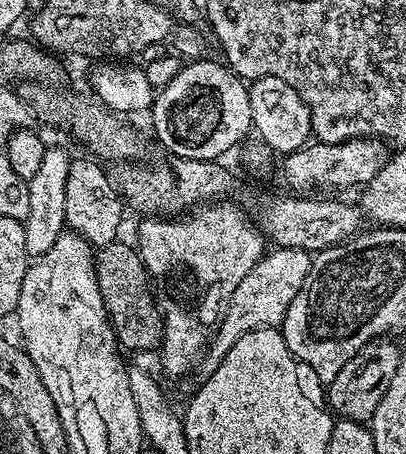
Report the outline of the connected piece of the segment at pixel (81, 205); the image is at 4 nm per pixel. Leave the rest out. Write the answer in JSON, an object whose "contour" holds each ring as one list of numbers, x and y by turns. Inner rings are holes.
{"contour":[[86,157,71,158,69,180,65,180,65,216,67,226,74,233,83,235,92,247,98,248,120,237,119,225,123,222,125,202,110,176,98,166,100,163,94,157]]}

